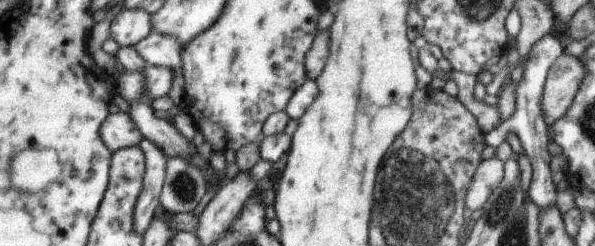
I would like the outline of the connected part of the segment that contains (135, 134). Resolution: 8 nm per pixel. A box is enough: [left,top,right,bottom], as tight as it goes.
[101,112,145,153]

